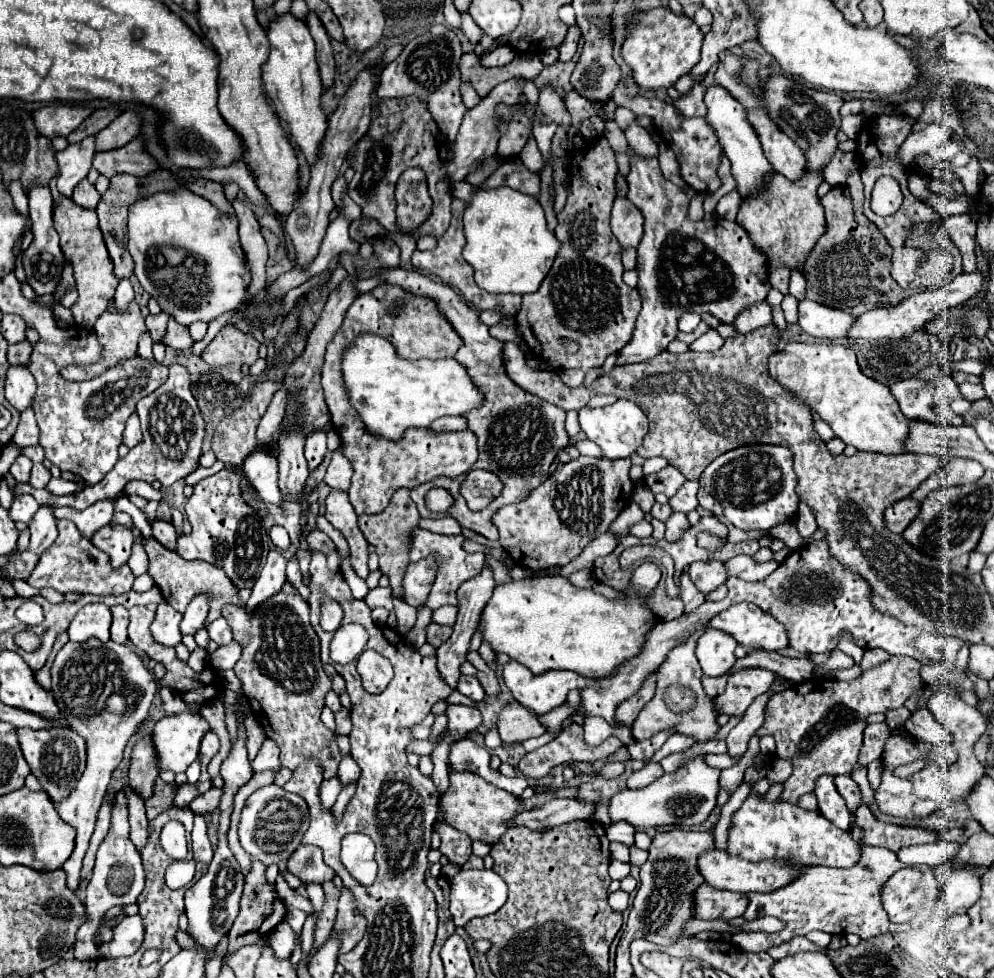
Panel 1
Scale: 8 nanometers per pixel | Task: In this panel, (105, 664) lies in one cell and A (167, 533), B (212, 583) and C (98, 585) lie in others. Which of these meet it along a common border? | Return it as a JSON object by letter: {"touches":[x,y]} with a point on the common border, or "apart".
{"A":"apart","B":"apart","C":"apart"}

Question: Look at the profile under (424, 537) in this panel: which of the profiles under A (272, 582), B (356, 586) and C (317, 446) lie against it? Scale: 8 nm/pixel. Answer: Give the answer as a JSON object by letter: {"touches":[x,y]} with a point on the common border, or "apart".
{"A":"apart","B":"apart","C":"apart"}

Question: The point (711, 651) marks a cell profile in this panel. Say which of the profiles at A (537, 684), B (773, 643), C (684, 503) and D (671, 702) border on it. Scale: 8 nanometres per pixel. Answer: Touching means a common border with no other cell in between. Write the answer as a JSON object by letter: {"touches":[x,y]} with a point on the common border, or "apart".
{"A":"apart","B":{"touches":[725,633]},"C":"apart","D":{"touches":[695,653]}}

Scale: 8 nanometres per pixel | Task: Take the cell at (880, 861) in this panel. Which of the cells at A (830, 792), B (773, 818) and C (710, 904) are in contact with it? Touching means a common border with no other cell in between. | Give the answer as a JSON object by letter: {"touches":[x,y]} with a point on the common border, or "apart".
{"A":"apart","B":{"touches":[837,867]},"C":{"touches":[747,905]}}

